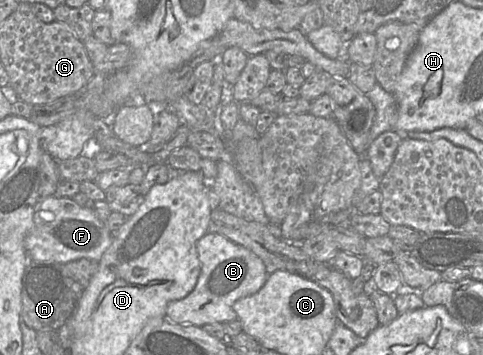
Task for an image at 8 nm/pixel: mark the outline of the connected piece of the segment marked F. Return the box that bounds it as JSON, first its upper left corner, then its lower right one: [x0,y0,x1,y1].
[24,195,112,263]

